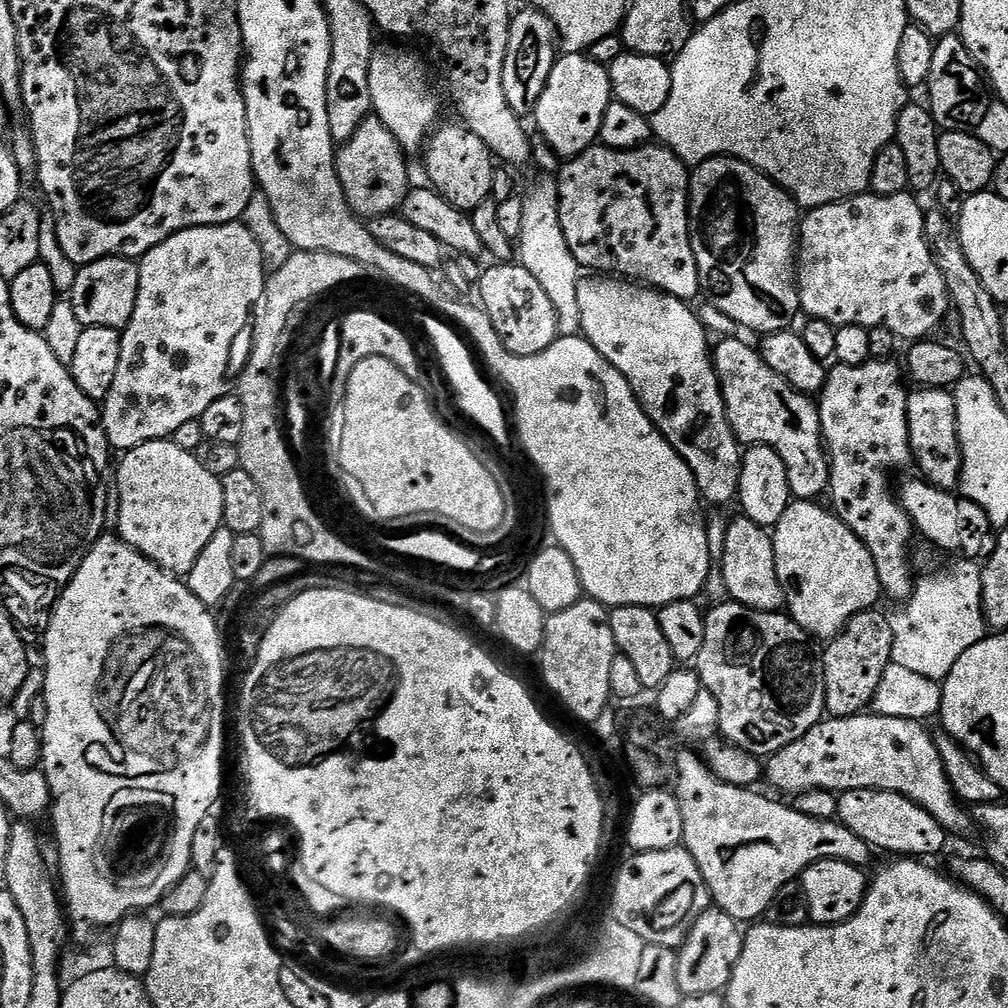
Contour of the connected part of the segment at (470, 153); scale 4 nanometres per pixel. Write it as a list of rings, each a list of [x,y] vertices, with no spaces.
[[[463,123],[448,124],[437,127],[429,135],[426,147],[423,149],[424,172],[428,175],[427,183],[446,202],[450,202],[458,210],[471,214],[475,208],[482,206],[482,202],[490,199],[494,186],[494,174],[498,167],[492,152],[469,128]]]

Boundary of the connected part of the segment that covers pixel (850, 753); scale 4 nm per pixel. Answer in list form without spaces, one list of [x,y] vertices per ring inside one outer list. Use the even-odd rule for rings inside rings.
[[[875,714],[825,718],[818,726],[814,726],[814,730],[798,738],[798,742],[790,742],[790,746],[767,757],[766,780],[769,780],[780,792],[796,792],[795,794],[819,788],[837,794],[857,792],[867,788],[902,794],[927,810],[944,827],[945,832],[949,834],[968,832],[972,824],[974,825],[973,817],[952,791],[952,783],[950,778],[946,778],[946,770],[942,766],[942,758],[938,754],[933,733],[928,733],[924,726],[918,720],[886,718]]]

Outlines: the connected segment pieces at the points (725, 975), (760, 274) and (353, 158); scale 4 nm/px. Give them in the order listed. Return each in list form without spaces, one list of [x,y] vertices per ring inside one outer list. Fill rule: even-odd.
[[[713,906],[702,913],[698,922],[694,922],[686,942],[679,948],[676,957],[681,993],[685,997],[723,993],[744,949],[744,938],[741,921],[730,918],[730,914],[726,914],[721,908]]]
[[[715,156],[709,160],[695,165],[690,176],[690,187],[688,189],[688,219],[692,233],[692,249],[694,258],[698,262],[698,274],[700,275],[700,287],[703,295],[712,299],[712,304],[728,320],[749,328],[752,332],[767,334],[769,332],[787,332],[793,327],[796,316],[801,315],[800,290],[796,286],[796,274],[798,271],[798,225],[802,219],[801,209],[798,207],[791,194],[775,184],[771,178],[759,172],[754,166],[750,166],[745,160],[738,160],[735,156]]]
[[[369,114],[362,126],[354,130],[352,137],[339,145],[336,153],[336,173],[342,182],[348,205],[357,216],[371,222],[379,216],[393,215],[403,205],[410,190],[408,164],[404,159],[404,149],[375,114]]]

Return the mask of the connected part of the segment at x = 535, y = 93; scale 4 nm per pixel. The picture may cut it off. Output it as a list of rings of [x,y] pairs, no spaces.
[[[525,6],[517,16],[515,13],[511,17],[506,62],[502,70],[502,90],[506,90],[506,102],[510,102],[510,110],[514,110],[516,116],[528,118],[535,113],[538,98],[542,98],[550,70],[558,59],[557,36],[556,23],[538,8]]]

